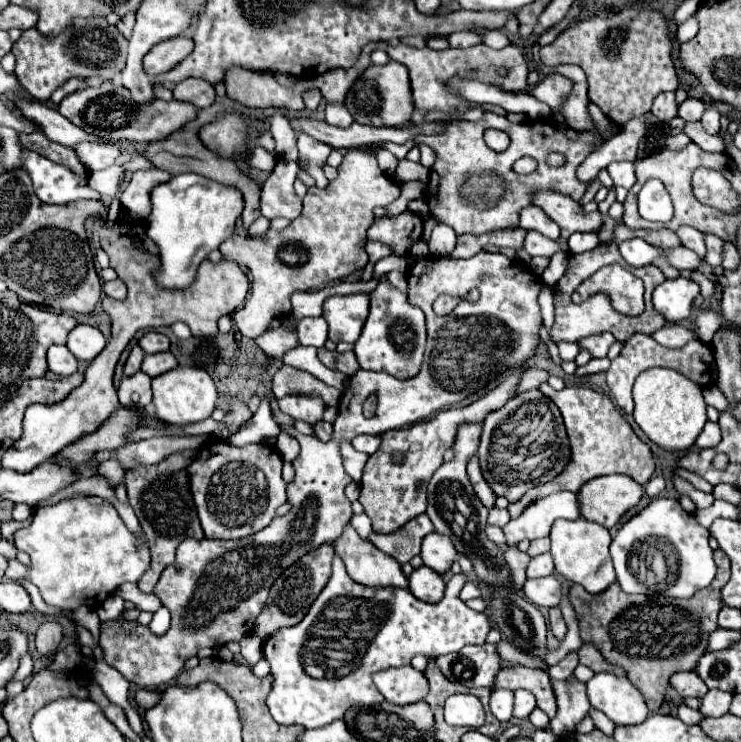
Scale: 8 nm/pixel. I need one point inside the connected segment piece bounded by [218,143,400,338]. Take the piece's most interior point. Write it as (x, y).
(323, 244)

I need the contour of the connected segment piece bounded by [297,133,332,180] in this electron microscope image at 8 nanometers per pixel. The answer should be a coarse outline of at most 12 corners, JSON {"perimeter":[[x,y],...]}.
{"perimeter":[[298,134],[300,158],[308,162],[308,174],[324,178],[322,162],[330,146],[308,134]]}

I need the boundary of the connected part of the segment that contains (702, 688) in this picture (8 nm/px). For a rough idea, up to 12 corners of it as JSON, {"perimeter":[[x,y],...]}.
{"perimeter":[[678,672],[670,678],[682,698],[702,698],[708,692],[696,672]]}

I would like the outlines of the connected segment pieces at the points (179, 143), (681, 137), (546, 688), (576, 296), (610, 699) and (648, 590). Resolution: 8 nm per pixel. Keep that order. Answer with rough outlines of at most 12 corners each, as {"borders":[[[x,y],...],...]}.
{"borders":[[[196,124],[150,142],[146,158],[172,174],[194,172],[244,196],[248,228],[260,184],[238,162],[202,148]],[[684,132],[666,136],[666,148],[680,150],[690,138]],[[524,666],[502,668],[494,688],[530,690],[552,718],[556,698],[548,674]],[[620,264],[604,266],[573,292],[600,292],[620,314],[644,312],[644,284]],[[614,672],[586,684],[592,708],[614,724],[642,724],[640,690]],[[652,500],[612,540],[628,594],[690,598],[716,576],[710,532]]]}

